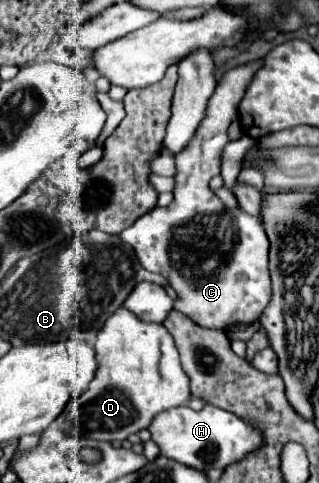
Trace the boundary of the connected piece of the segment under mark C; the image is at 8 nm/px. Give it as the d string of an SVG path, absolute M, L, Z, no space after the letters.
M255 59L245 65L237 65L227 69L225 75L217 81L215 93L209 97L207 111L203 121L199 123L193 139L187 147L175 155L175 199L167 207L155 207L149 213L141 215L129 229L121 233L123 243L131 245L137 253L139 263L143 269L151 273L165 275L171 287L177 291L179 299L175 301L175 309L187 313L195 323L205 325L209 329L227 329L231 323L251 323L255 321L271 299L271 281L267 269L267 255L269 255L269 241L263 229L263 223L257 217L247 215L241 209L227 209L223 201L209 189L209 179L219 175L221 171L221 155L223 147L227 145L227 125L239 119L239 101L247 91L255 71L263 65L263 59Z

